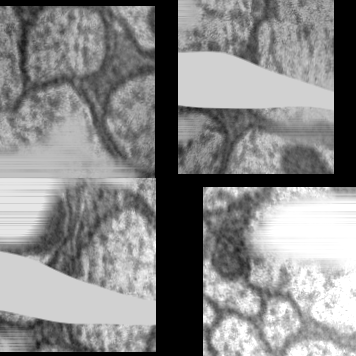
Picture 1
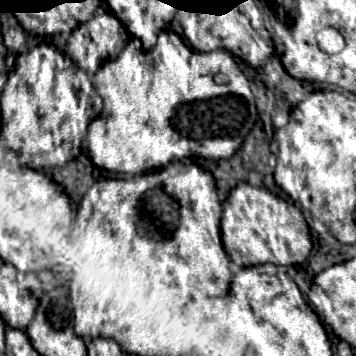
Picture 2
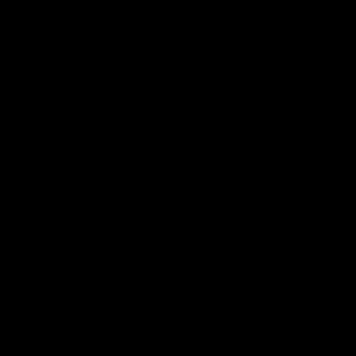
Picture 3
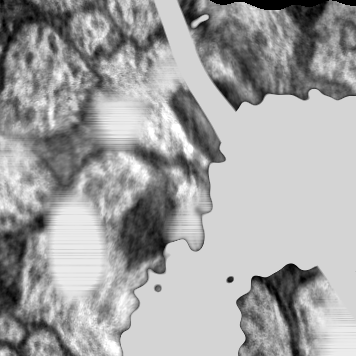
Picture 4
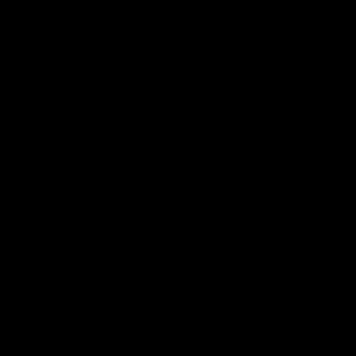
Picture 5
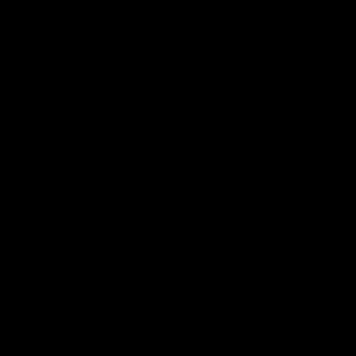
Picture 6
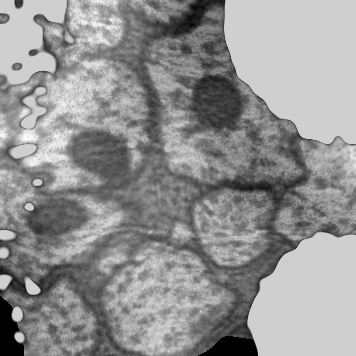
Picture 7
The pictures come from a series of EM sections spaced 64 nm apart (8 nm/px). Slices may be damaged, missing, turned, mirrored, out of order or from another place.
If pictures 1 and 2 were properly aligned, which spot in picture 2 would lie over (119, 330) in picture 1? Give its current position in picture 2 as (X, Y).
(328, 176)

